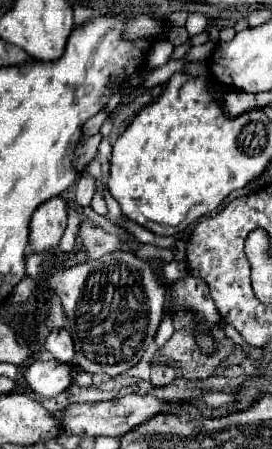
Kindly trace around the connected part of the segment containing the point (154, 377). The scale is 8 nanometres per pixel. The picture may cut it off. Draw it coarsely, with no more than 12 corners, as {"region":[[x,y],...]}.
{"region":[[152,364],[150,382],[164,386],[176,380],[168,364]]}

